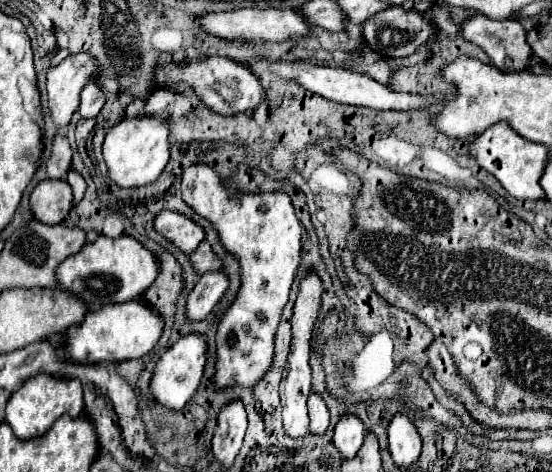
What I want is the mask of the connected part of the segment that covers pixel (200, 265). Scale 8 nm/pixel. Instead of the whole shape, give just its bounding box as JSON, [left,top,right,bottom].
[190,241,222,275]

